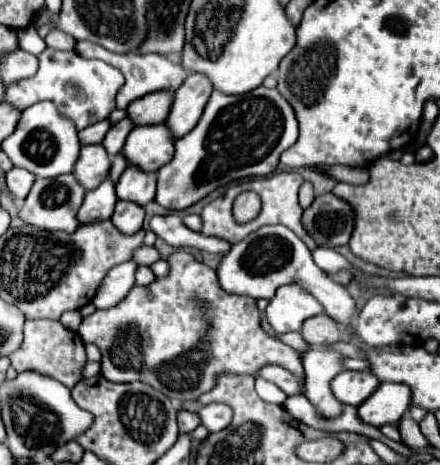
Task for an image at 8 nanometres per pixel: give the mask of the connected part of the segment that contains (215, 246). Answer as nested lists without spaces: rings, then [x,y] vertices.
[[[165,214],[165,216],[153,216],[151,222],[149,222],[151,230],[163,238],[167,244],[175,246],[175,248],[183,248],[183,246],[189,246],[189,248],[197,248],[201,252],[209,252],[209,254],[227,254],[227,250],[231,248],[229,242],[221,240],[221,238],[209,238],[209,236],[203,236],[199,232],[193,232],[189,230],[181,216],[177,214]]]

